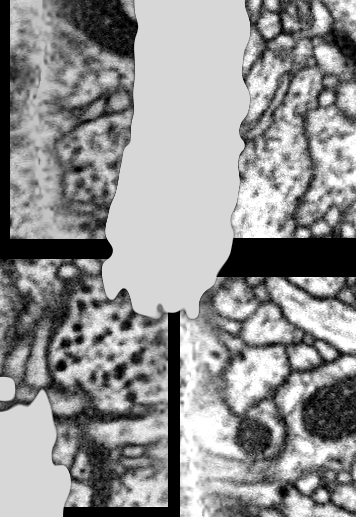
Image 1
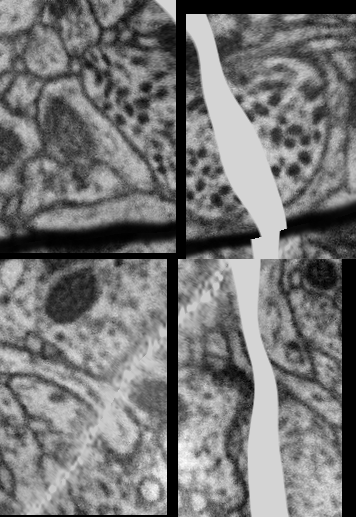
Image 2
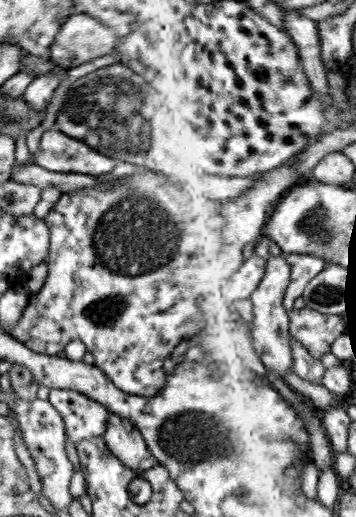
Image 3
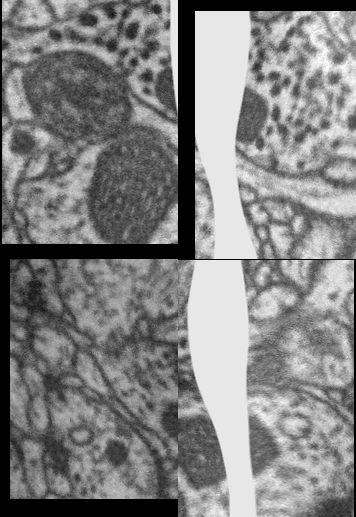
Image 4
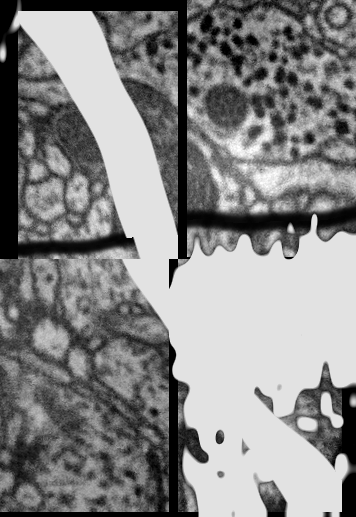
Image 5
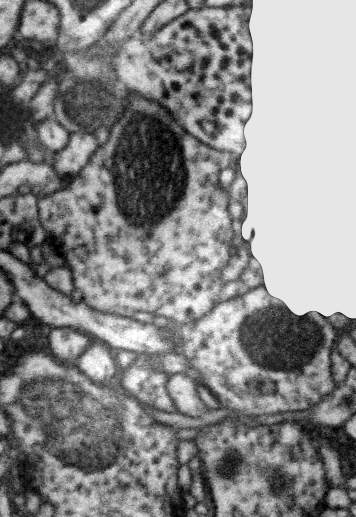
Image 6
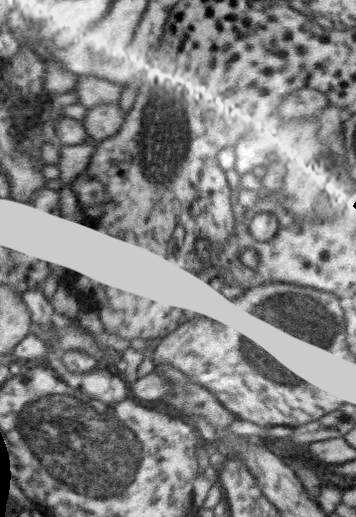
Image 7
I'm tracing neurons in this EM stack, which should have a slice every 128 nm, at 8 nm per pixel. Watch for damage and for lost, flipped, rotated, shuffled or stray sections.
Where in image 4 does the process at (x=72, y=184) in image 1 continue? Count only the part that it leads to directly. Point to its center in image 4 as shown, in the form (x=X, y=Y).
(x=57, y=348)

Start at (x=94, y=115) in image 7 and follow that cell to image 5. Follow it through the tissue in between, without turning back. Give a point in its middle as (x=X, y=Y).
(x=78, y=195)

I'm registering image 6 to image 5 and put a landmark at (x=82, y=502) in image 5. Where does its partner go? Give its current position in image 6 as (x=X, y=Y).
(x=98, y=514)

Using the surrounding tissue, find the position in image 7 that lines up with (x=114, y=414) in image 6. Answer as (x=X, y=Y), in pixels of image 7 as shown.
(x=123, y=439)

